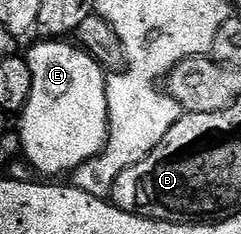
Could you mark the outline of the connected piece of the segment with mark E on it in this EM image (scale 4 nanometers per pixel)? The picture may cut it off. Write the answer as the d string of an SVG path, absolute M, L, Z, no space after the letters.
M40 39L37 40L37 45L32 50L26 53L28 58L28 66L32 72L32 90L30 91L30 99L26 103L26 107L19 114L20 128L18 134L21 137L21 150L23 160L28 160L38 172L41 173L41 178L44 179L60 179L65 175L71 175L76 172L78 167L82 167L82 163L93 161L96 156L104 149L104 144L108 141L108 109L107 109L107 76L106 70L100 62L95 61L91 53L83 48L77 47L75 44L67 45L69 42L64 39Z

